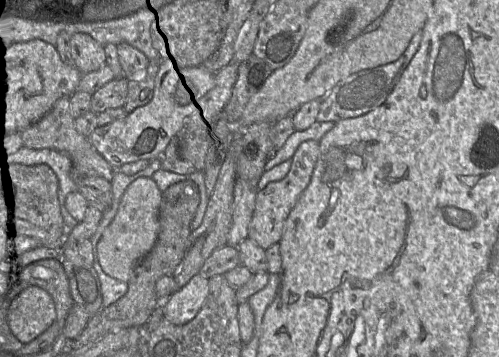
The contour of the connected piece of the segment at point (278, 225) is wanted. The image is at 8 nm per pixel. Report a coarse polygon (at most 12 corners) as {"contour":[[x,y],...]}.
{"contour":[[304,141],[282,180],[257,191],[248,237],[279,244],[307,188],[318,141]]}

